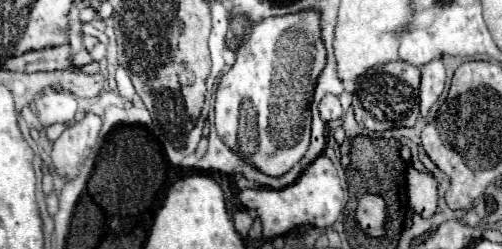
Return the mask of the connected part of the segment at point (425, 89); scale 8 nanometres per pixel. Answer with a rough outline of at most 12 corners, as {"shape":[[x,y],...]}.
{"shape":[[443,59],[421,65],[421,115],[445,89]]}

